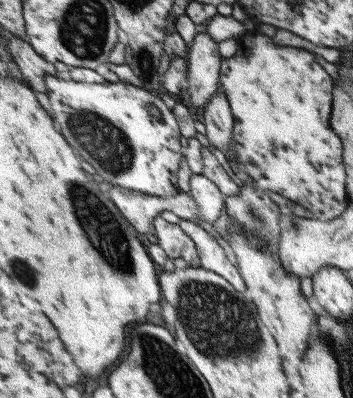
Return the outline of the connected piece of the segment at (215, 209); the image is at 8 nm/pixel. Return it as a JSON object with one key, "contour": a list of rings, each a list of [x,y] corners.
{"contour":[[[193,174],[190,177],[190,192],[188,193],[197,207],[201,210],[203,218],[196,220],[202,225],[210,226],[225,207],[225,195],[216,187],[206,174]]]}

